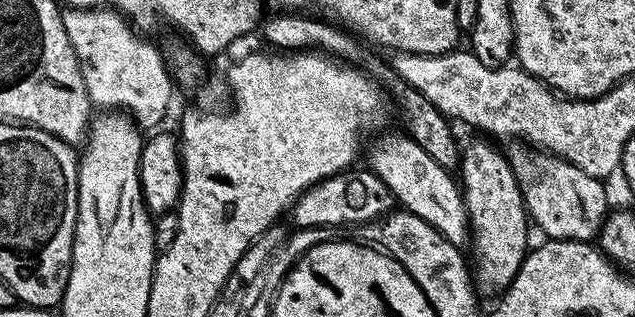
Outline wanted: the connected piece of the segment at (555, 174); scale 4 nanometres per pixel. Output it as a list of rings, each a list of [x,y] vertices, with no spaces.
[[[535,148],[511,151],[512,171],[524,197],[524,209],[538,229],[549,239],[572,238],[575,242],[592,242],[600,233],[610,213],[608,194],[601,179],[582,172],[574,164]]]

